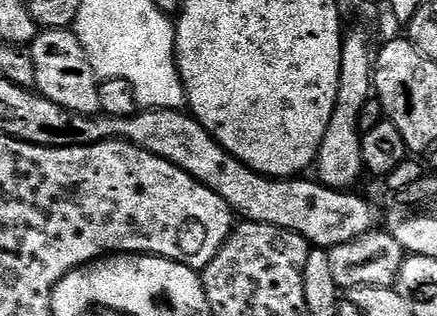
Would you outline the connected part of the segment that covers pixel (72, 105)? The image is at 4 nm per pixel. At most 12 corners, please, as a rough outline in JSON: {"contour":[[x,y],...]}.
{"contour":[[75,31],[32,41],[35,91],[74,114],[100,112],[98,75]]}

